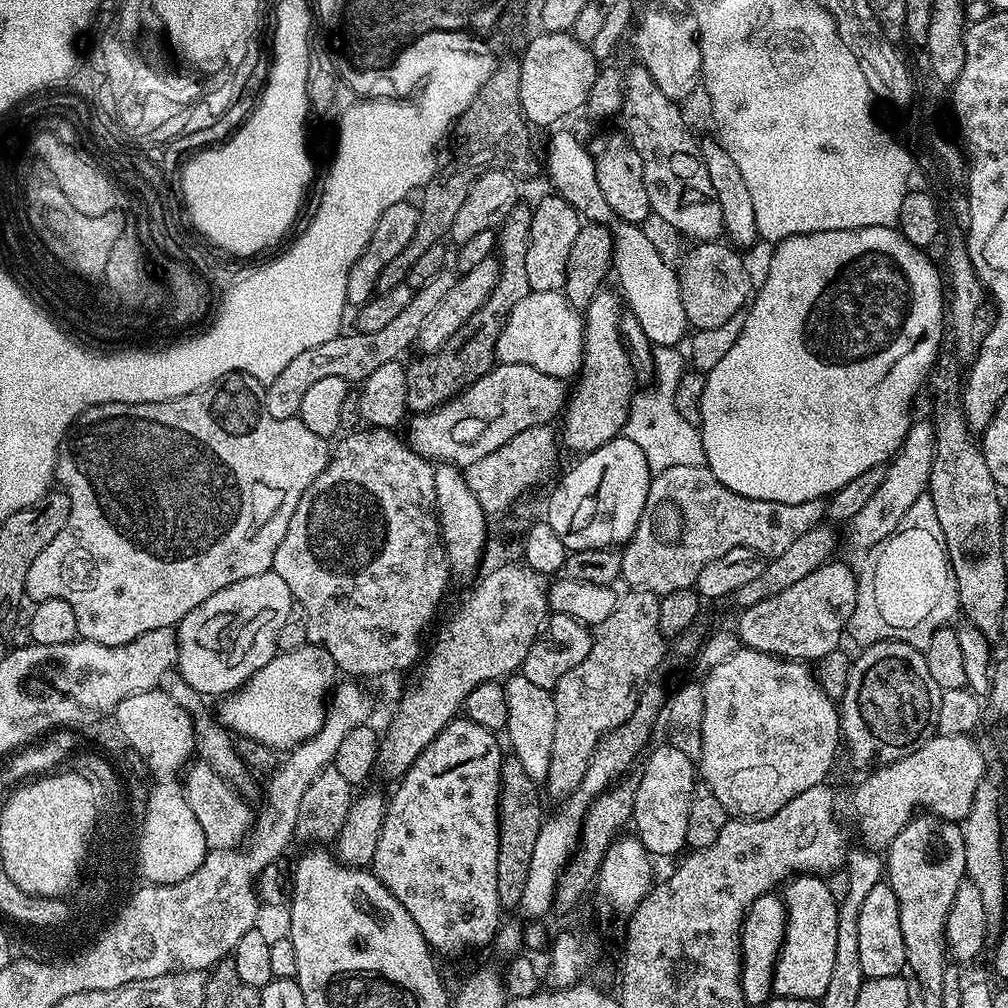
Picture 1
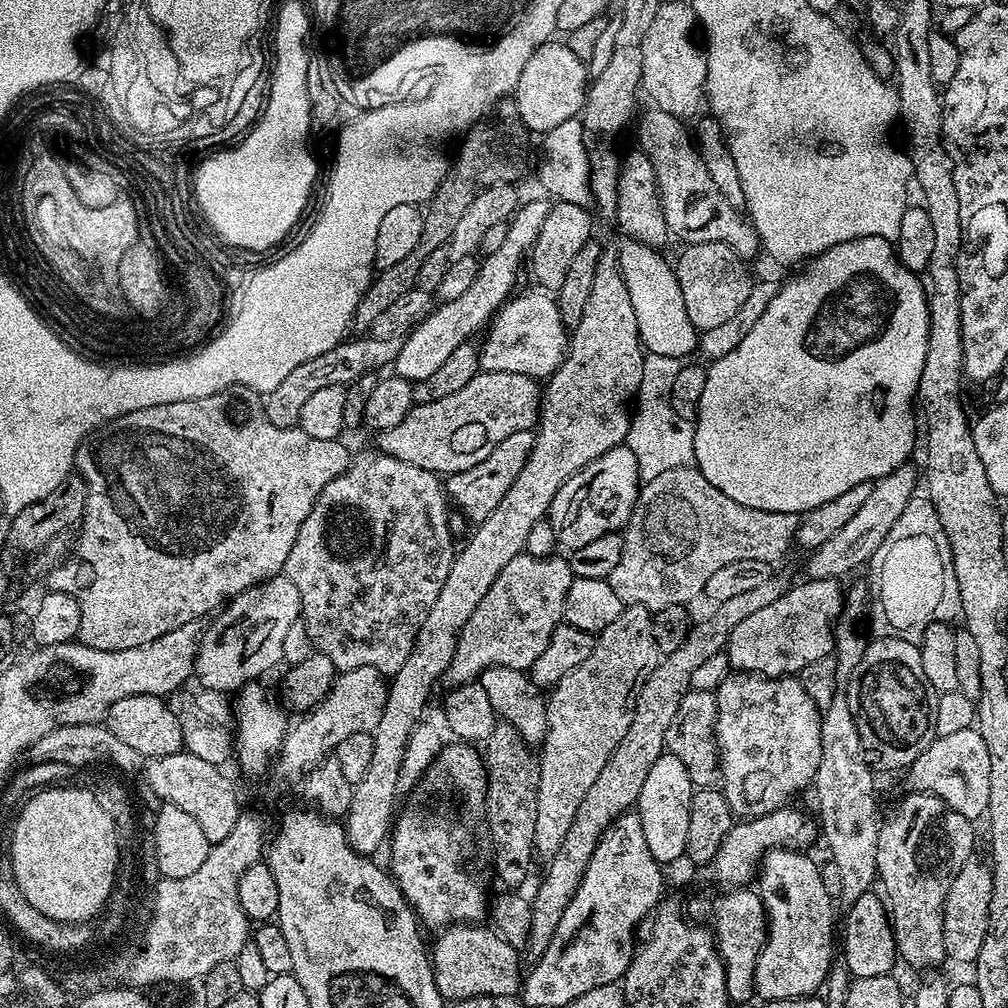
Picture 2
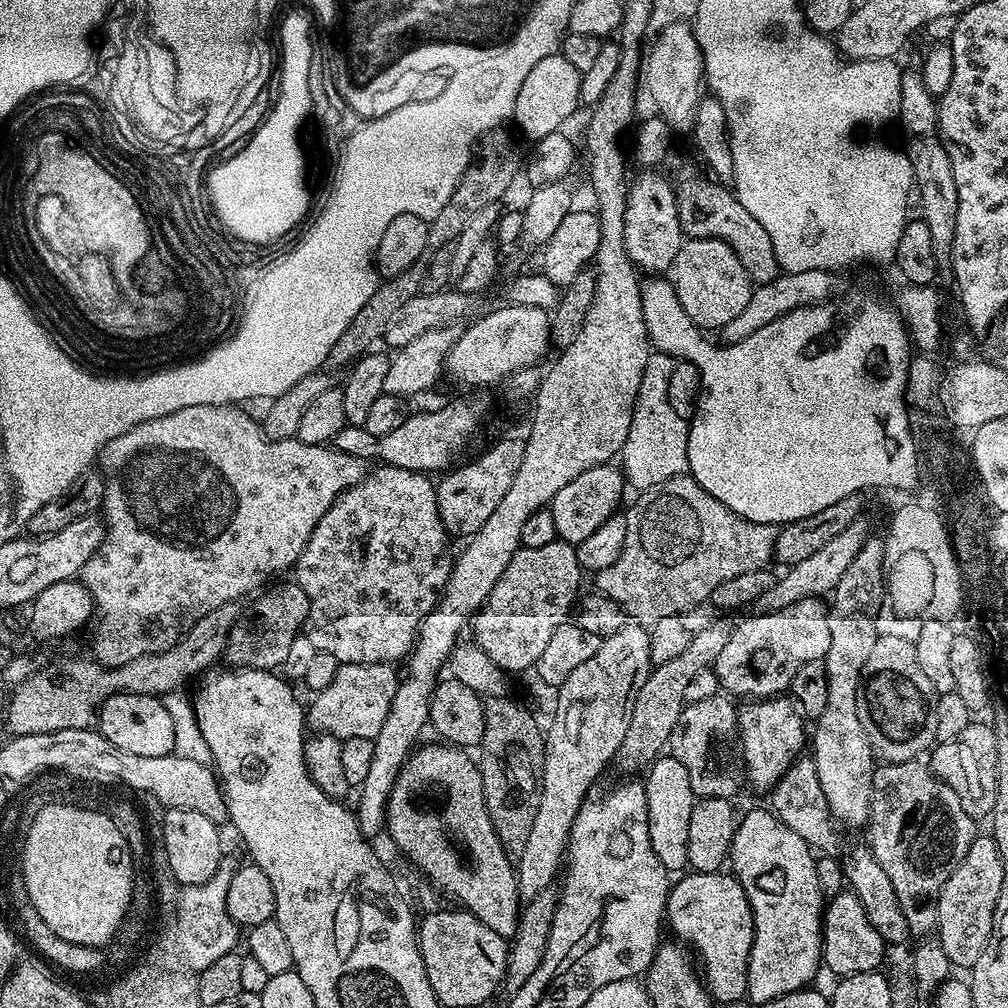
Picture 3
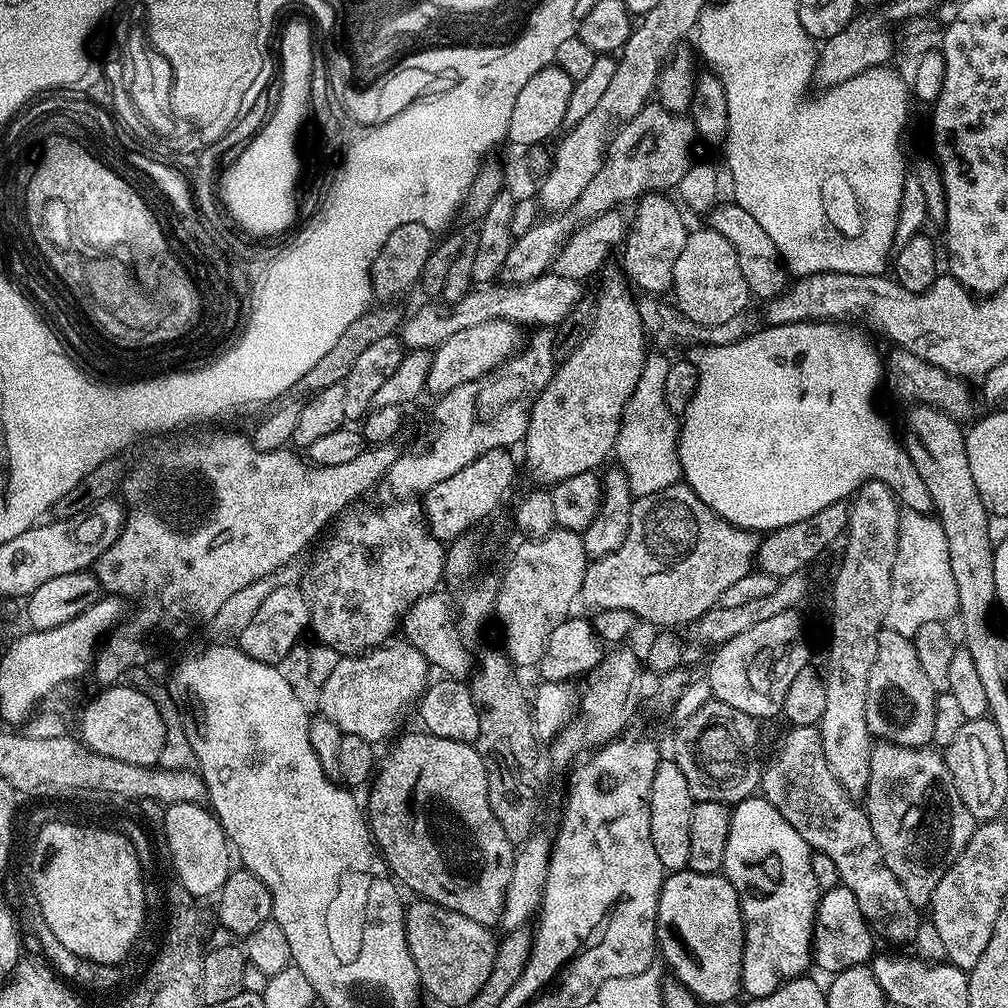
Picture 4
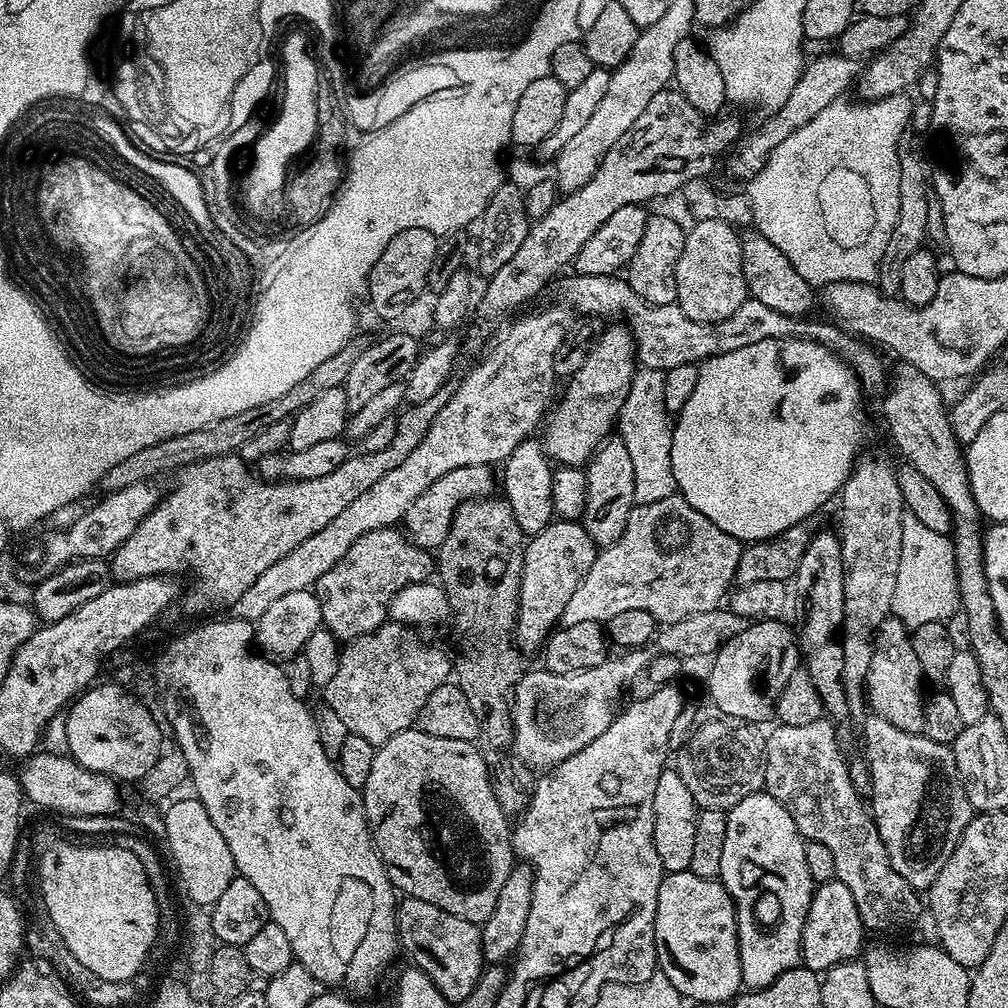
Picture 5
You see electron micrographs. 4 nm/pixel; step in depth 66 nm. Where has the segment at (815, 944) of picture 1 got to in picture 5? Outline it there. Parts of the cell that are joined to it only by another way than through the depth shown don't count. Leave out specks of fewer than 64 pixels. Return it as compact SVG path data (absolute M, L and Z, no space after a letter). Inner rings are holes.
M761 790L742 798L727 809L726 843L722 845L722 866L719 881L736 907L738 926L738 958L742 966L743 987L748 990L765 988L786 970L801 963L800 943L802 926L806 926L806 914L810 910L814 881L806 867L805 839L800 835L794 820L778 799L767 790Z

